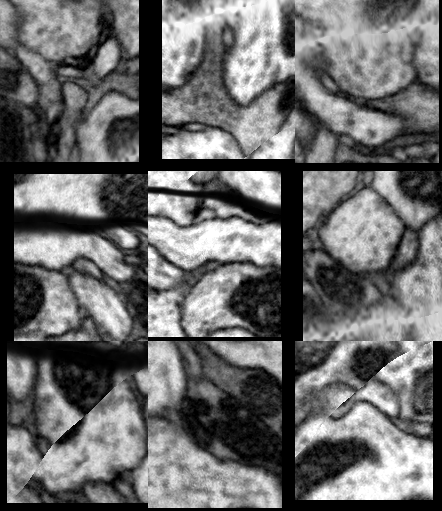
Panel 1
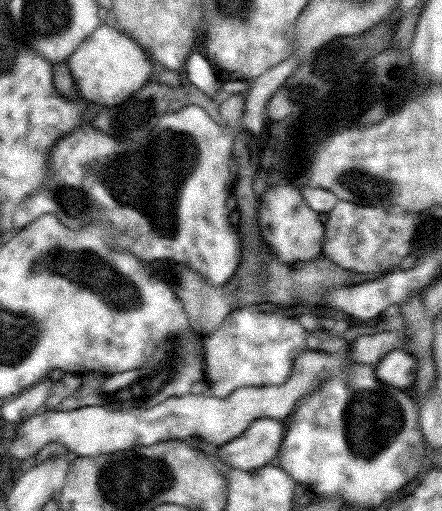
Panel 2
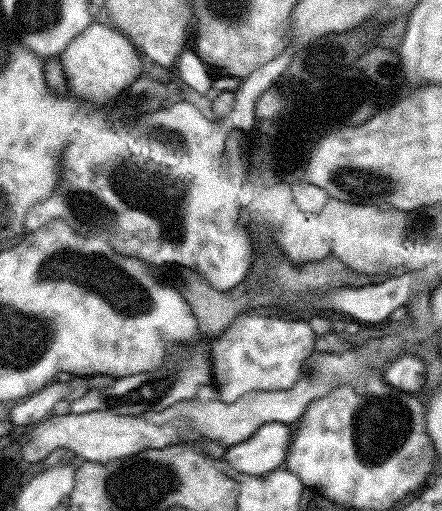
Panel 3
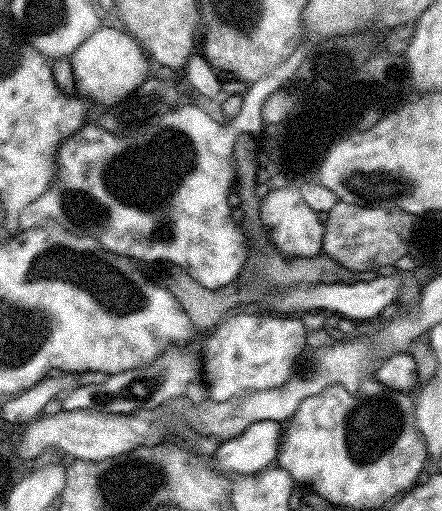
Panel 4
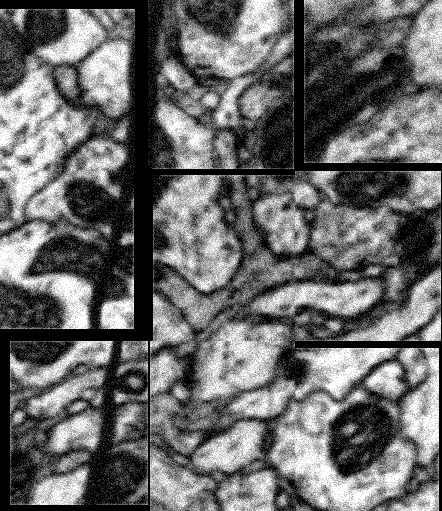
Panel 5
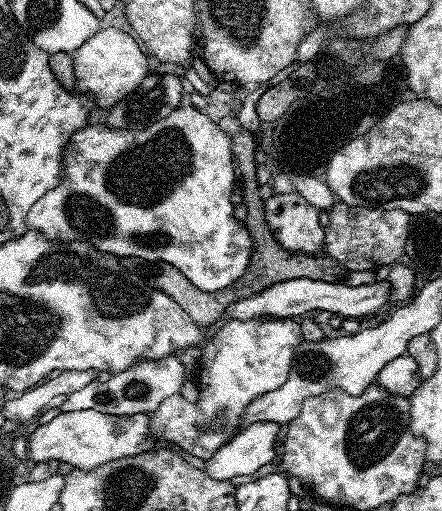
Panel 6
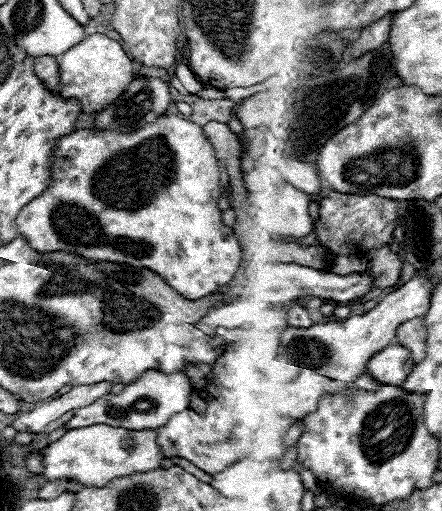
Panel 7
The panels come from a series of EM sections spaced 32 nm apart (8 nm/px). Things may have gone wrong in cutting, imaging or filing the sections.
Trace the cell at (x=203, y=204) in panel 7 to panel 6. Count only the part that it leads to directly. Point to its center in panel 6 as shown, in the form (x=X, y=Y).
(x=161, y=194)

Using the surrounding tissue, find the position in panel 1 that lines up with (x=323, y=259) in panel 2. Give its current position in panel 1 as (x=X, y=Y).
(x=415, y=84)

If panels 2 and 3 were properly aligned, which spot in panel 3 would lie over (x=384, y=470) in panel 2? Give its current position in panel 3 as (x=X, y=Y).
(x=393, y=473)

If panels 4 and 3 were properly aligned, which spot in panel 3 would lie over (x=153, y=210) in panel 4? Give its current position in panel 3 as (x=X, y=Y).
(x=162, y=213)

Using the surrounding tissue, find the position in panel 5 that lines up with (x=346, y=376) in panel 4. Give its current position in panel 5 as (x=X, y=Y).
(x=331, y=382)

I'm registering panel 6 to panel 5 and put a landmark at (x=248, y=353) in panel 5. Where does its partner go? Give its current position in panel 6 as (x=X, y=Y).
(x=260, y=355)

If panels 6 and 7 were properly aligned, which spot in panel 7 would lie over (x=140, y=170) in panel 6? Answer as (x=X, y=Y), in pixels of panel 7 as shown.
(x=125, y=176)

